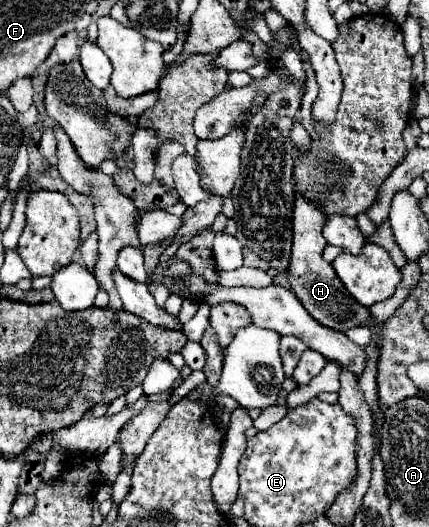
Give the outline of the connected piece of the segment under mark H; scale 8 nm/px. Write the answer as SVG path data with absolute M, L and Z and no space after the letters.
M296 193L294 203L294 217L292 217L292 231L294 231L294 243L292 243L292 257L288 265L288 281L292 293L298 297L298 301L304 305L304 309L324 327L330 327L334 331L346 333L352 327L366 327L370 321L370 311L356 303L352 295L346 291L338 275L334 273L332 265L322 259L322 251L326 247L326 239L322 235L326 223L326 215L314 207L302 193Z

